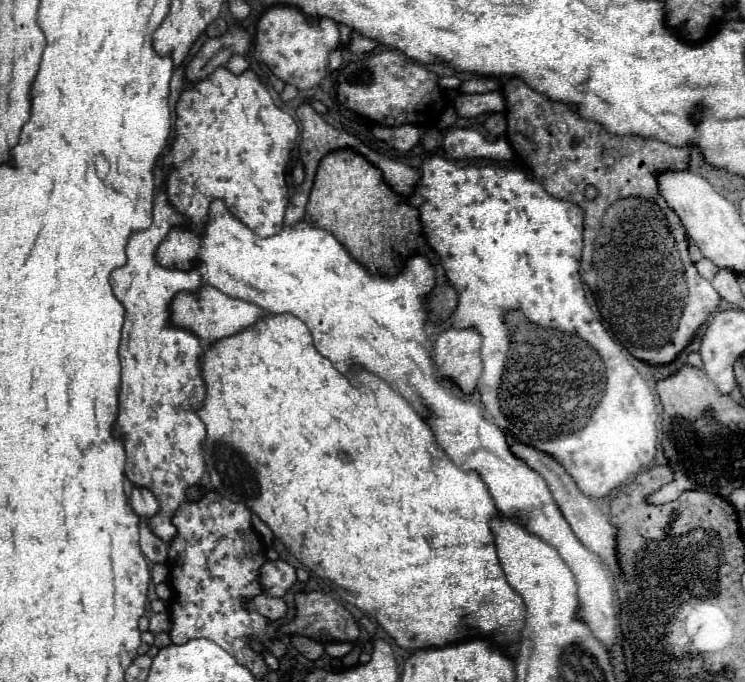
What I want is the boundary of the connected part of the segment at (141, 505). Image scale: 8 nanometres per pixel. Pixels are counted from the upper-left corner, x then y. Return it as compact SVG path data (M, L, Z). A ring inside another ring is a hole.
M134 488L130 496L130 506L142 518L152 518L160 510L156 496L148 488Z

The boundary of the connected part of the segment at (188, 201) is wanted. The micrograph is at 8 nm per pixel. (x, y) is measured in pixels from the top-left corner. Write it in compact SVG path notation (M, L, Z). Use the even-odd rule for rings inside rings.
M220 66L208 78L188 82L176 102L176 138L170 152L164 156L168 202L200 232L206 222L208 202L220 198L228 204L228 210L258 236L274 236L284 228L284 212L288 204L284 172L296 138L296 120L274 104L268 88L254 70L232 74L228 68Z

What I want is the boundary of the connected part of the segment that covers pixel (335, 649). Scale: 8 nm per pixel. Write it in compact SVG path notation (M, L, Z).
M332 642L332 644L326 646L326 652L328 652L332 658L342 658L342 656L346 656L352 648L354 648L354 644L350 644L350 642Z

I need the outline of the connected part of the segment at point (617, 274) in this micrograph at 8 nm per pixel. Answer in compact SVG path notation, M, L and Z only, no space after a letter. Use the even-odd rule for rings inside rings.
M510 78L504 88L502 88L502 94L506 98L506 116L508 116L508 138L512 140L512 146L516 150L516 154L526 162L526 166L532 170L534 178L544 186L544 190L554 196L554 198L560 198L560 200L570 200L570 202L576 202L582 210L584 210L584 250L582 250L582 262L580 262L580 276L584 278L584 282L590 286L592 294L594 294L594 300L596 300L596 306L598 306L598 312L602 314L602 320L608 324L610 332L614 334L614 338L636 358L636 360L642 360L650 366L666 366L670 362L674 362L678 358L678 354L694 340L698 328L708 320L708 314L716 310L716 306L720 304L720 296L718 292L712 288L712 284L708 280L704 280L694 262L690 260L690 254L688 254L688 240L686 240L686 228L682 226L680 218L676 216L676 212L666 204L666 200L660 196L660 190L658 190L658 176L662 172L668 172L668 170L688 170L690 166L690 148L678 148L678 146L670 146L670 144L664 144L660 140L654 140L654 138L642 138L642 136L634 136L634 134L628 134L628 136L616 136L608 130L604 130L602 124L594 122L594 120L584 120L578 110L574 106L568 106L564 102L554 102L550 100L546 94L540 94L536 90L532 90L530 86L526 86L520 78ZM588 186L594 186L598 190L598 196L594 200L586 200L584 198L584 190Z

